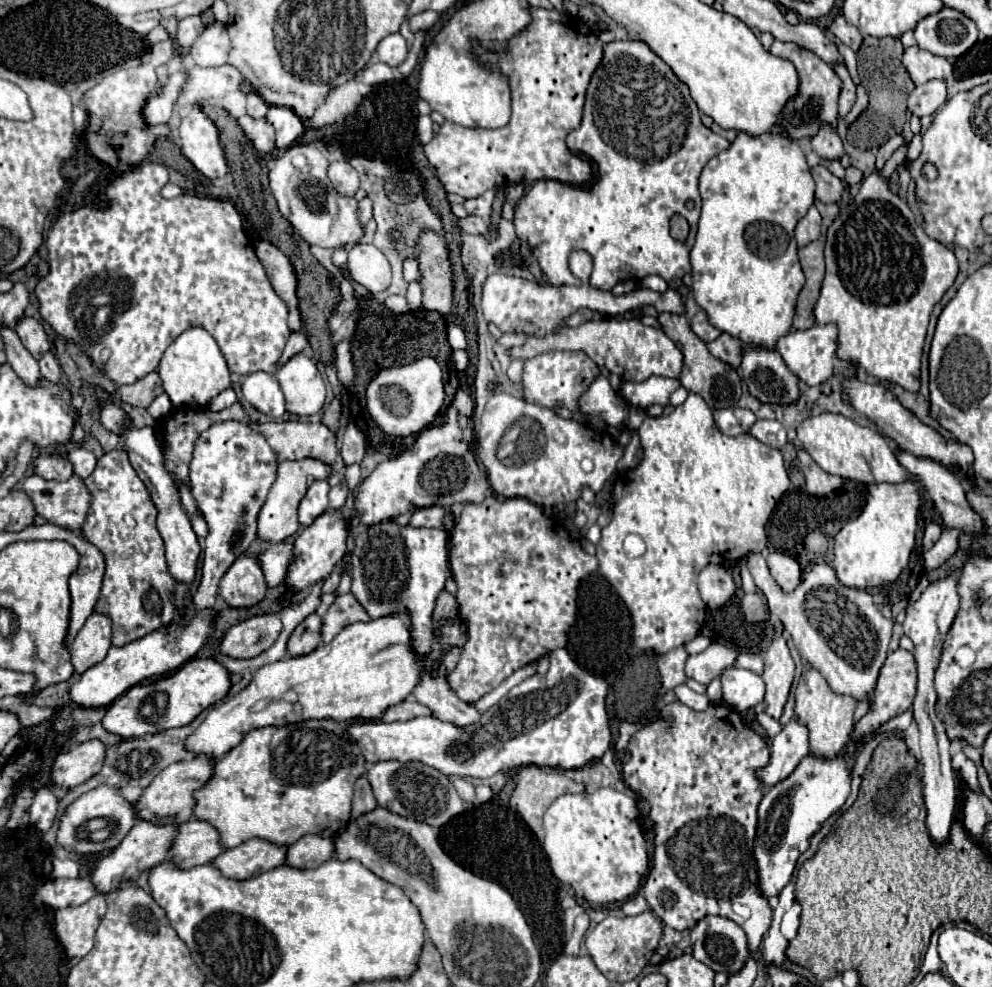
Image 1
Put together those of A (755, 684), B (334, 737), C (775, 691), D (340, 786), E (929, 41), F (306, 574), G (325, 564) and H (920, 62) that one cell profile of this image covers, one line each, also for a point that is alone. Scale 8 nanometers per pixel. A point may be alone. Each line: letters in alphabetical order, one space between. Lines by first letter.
A
B D
C
E
F G
H

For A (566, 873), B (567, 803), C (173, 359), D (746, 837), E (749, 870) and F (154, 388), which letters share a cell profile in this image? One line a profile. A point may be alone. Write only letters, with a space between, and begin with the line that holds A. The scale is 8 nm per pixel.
A B
C
D E
F

